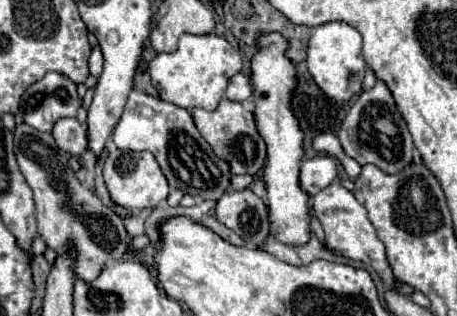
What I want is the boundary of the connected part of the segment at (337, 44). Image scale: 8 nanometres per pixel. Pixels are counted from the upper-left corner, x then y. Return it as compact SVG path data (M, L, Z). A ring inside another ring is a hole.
M329 22L329 24L317 26L309 38L309 52L305 62L315 84L323 90L323 94L329 100L337 104L345 104L355 94L361 94L367 66L361 56L361 34L353 26L345 22Z

